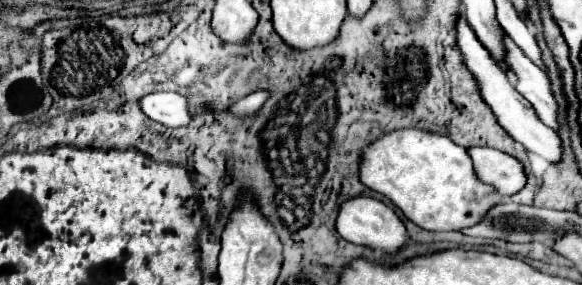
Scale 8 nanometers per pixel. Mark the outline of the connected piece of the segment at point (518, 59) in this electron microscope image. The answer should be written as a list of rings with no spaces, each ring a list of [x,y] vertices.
[[[505,36],[505,46],[509,54],[509,66],[517,74],[517,84],[515,84],[517,92],[525,100],[531,102],[539,120],[557,132],[559,130],[559,122],[557,122],[559,104],[553,96],[547,76],[529,58],[525,58],[523,52],[507,36]]]

